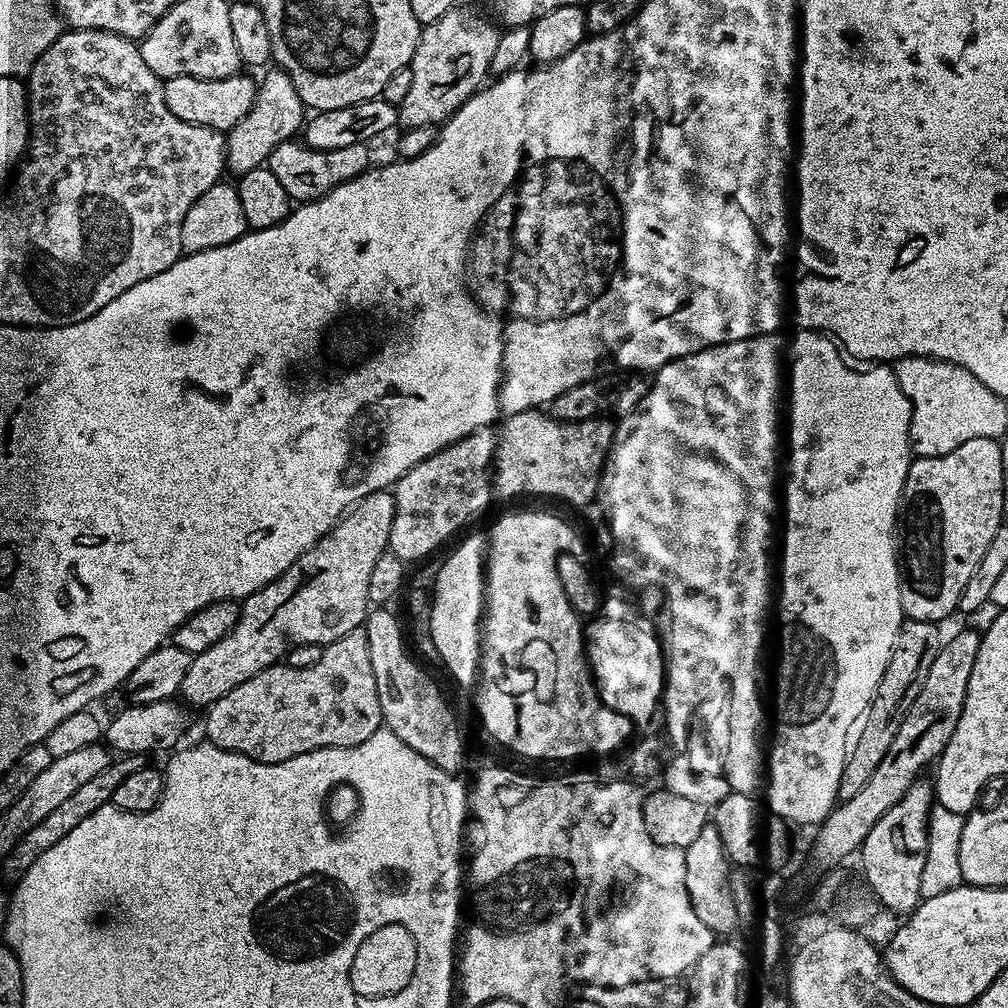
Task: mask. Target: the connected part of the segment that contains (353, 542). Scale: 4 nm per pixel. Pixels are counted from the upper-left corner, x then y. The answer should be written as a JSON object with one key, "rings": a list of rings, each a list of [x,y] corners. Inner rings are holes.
{"rings":[[[391,491],[366,494],[357,504],[352,505],[336,525],[325,534],[310,550],[306,550],[274,582],[267,584],[262,590],[247,596],[240,604],[240,621],[234,630],[222,642],[214,642],[214,646],[205,652],[195,653],[190,662],[190,670],[186,670],[186,678],[182,678],[179,695],[185,705],[207,709],[222,694],[230,694],[234,686],[242,686],[254,674],[281,663],[285,656],[297,644],[332,644],[342,634],[350,634],[350,630],[363,625],[369,611],[368,591],[370,590],[370,574],[378,558],[388,551],[390,542],[390,526],[394,526],[394,506],[396,497]]]}

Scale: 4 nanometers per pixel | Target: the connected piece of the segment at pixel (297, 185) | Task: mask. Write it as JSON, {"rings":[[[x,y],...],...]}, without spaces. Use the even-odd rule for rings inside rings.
{"rings":[[[293,138],[277,145],[270,153],[266,167],[278,178],[279,184],[293,202],[307,202],[322,198],[330,190],[350,182],[355,176],[368,171],[367,143],[341,146],[339,150],[314,150],[299,139]]]}

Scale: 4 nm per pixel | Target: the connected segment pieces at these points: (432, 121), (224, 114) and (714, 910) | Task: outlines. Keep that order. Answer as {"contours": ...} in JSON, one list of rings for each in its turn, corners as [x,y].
{"contours":[[[[454,6],[442,14],[438,22],[421,27],[418,46],[410,65],[410,91],[398,106],[401,129],[443,124],[489,79],[492,71],[490,58],[494,58],[501,29],[485,16],[479,16],[468,8]]],[[[244,75],[227,76],[221,80],[207,80],[197,76],[169,76],[164,80],[166,106],[170,106],[170,114],[174,114],[174,118],[182,118],[182,122],[206,126],[227,134],[236,123],[246,118],[247,112],[255,104],[257,81]]],[[[709,822],[694,842],[684,849],[686,858],[686,890],[690,894],[690,906],[694,914],[698,914],[698,919],[703,925],[720,938],[724,938],[727,932],[732,932],[738,928],[736,911],[734,910],[734,898],[732,897],[732,887],[730,886],[730,861],[724,852],[722,838],[718,838],[716,825]]]]}

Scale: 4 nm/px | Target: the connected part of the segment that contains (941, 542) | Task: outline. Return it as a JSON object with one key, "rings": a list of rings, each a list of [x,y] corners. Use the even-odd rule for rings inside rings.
{"rings":[[[970,438],[958,450],[941,456],[916,456],[908,468],[898,513],[898,559],[902,569],[900,597],[909,620],[941,622],[959,609],[962,590],[978,570],[982,554],[998,534],[1005,519],[1002,510],[1003,466],[999,439]]]}

